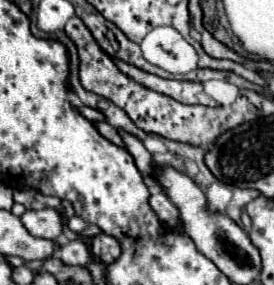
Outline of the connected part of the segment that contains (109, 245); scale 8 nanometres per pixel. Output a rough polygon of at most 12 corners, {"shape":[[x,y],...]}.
{"shape":[[100,233],[92,251],[110,265],[120,257],[122,247],[116,237]]}

